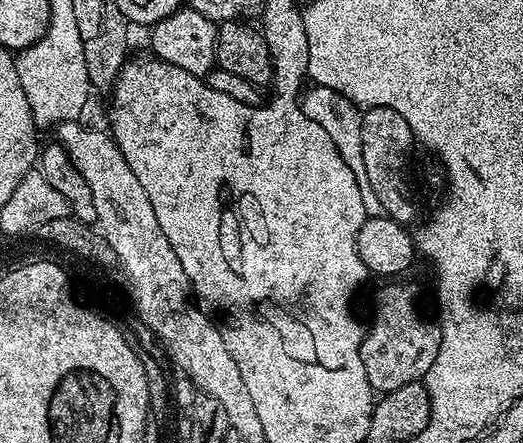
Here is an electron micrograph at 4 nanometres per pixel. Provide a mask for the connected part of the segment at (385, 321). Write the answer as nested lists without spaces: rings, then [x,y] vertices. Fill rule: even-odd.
[[[403,281],[384,282],[387,284],[376,293],[375,308],[371,311],[371,323],[369,319],[361,345],[361,365],[365,365],[365,377],[369,377],[369,385],[375,393],[386,393],[393,389],[401,389],[401,385],[420,382],[426,376],[429,365],[433,365],[437,349],[441,349],[438,318],[423,308],[423,303],[413,288],[399,282]]]

